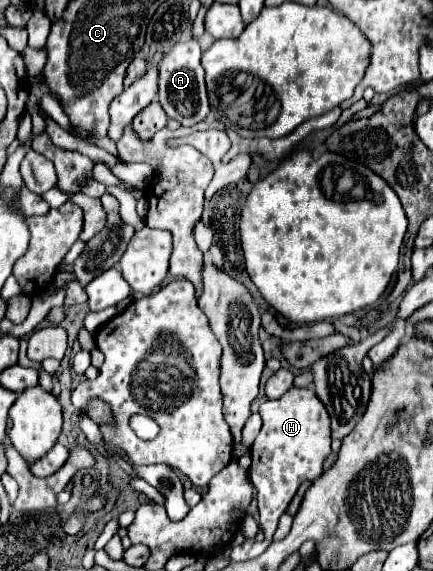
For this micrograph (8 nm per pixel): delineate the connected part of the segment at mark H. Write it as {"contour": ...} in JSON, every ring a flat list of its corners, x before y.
{"contour":[[291,387,281,399,265,401,259,407,263,427,251,447,253,463,249,467,249,479,257,489,259,499,259,523,265,531,265,541,255,543,257,553,263,553,271,543,271,535,277,529,279,517,287,511,293,495,303,481,313,481,323,473,323,463,331,453,331,427,329,415,311,387]]}

